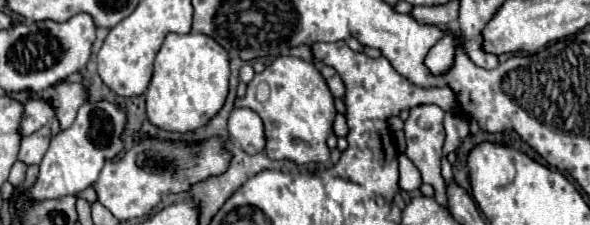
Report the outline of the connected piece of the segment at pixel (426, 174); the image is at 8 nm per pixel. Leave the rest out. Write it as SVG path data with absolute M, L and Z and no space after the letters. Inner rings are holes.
M424 104L418 108L410 110L410 116L404 124L404 134L406 134L406 156L412 160L412 164L420 170L422 182L430 184L434 188L434 198L441 206L448 205L446 198L446 184L440 174L440 160L442 160L442 146L444 146L444 110L434 106L434 104Z

